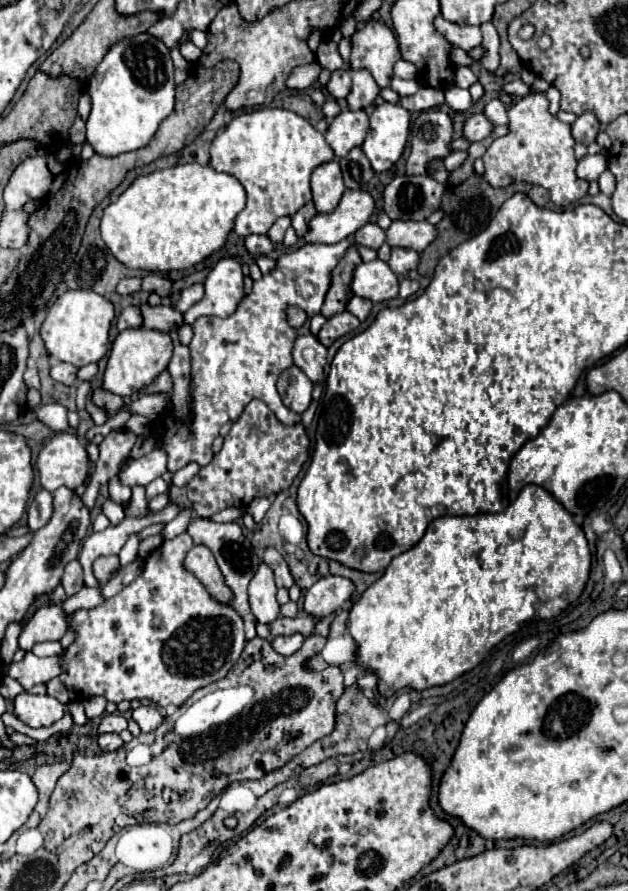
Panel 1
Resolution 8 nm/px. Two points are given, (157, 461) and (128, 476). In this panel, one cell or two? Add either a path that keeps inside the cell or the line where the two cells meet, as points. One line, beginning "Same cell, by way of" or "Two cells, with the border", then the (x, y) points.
Same cell, by way of (143, 472)

